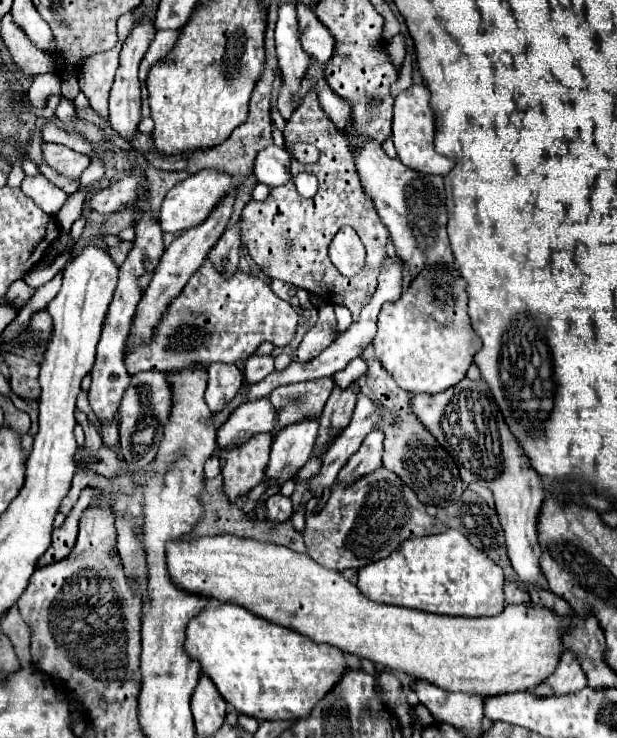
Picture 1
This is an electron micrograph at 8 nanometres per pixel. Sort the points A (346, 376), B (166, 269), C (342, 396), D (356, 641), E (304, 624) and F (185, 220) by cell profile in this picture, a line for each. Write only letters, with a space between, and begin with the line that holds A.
A
B
C
D E
F

